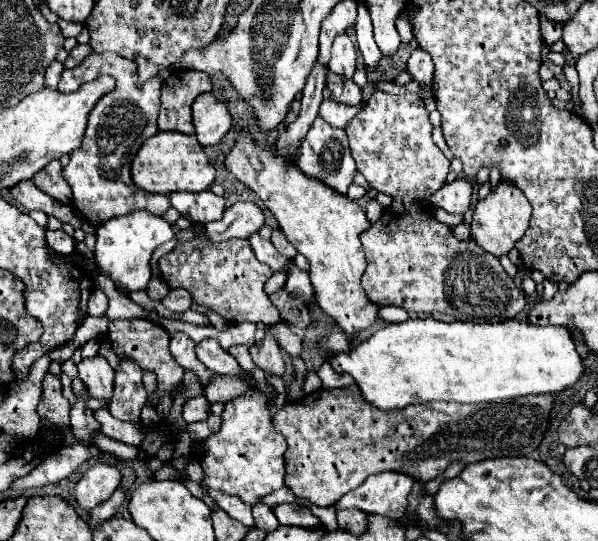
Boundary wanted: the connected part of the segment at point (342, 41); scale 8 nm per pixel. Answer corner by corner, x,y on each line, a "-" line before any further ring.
348,34
336,36
336,40
332,44
332,58
328,62
328,68
330,68
330,72
352,78
352,74
356,70
356,46
348,38

